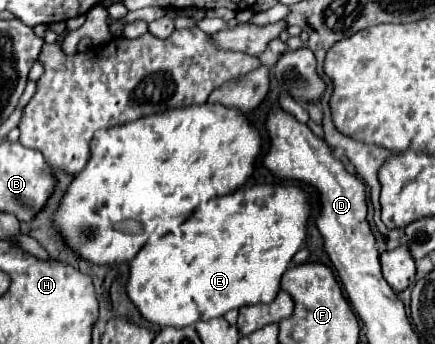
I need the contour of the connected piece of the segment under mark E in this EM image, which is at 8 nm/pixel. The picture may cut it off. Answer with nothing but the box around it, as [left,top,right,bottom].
[126,184,310,328]

